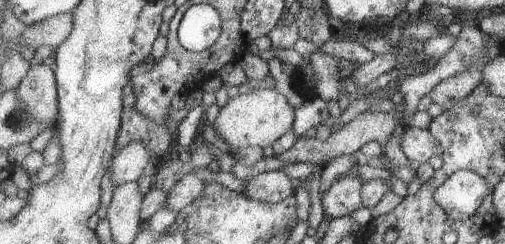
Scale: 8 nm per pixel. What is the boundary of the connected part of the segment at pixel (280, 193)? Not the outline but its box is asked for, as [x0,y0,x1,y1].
[243,171,295,204]

